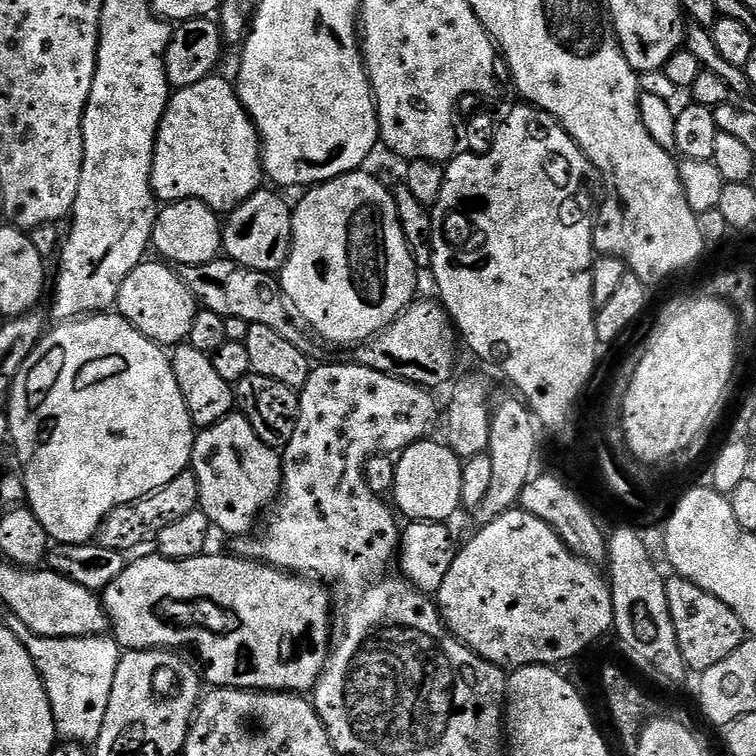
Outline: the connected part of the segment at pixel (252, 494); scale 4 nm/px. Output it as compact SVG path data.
M239 414L222 418L197 435L196 444L192 448L190 470L198 478L199 511L207 514L208 523L213 529L221 528L228 538L235 538L251 529L248 527L255 522L256 515L258 520L262 509L275 501L280 491L280 480L284 477L281 453L266 442L262 442L262 438L254 434L254 426L250 426L247 418Z

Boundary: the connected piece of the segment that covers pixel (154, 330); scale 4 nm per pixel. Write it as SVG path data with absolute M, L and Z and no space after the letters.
M164 262L159 263L139 264L128 275L126 282L122 282L115 307L119 315L130 321L147 340L153 340L161 346L175 346L187 341L190 322L194 322L198 311L198 301L184 285L175 267Z

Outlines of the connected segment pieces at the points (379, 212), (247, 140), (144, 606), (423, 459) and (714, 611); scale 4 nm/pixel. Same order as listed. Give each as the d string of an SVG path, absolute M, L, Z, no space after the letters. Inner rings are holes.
M368 170L347 172L338 178L327 180L325 184L309 187L303 195L304 194L305 196L302 197L297 204L294 204L292 208L292 245L288 251L288 257L284 263L284 267L281 268L278 273L280 285L286 294L289 304L292 305L295 315L299 317L317 337L320 335L328 344L352 344L351 346L359 346L363 344L365 340L372 339L373 336L377 336L378 333L388 327L389 324L395 322L395 320L404 313L404 309L407 308L413 300L417 299L418 296L418 292L416 292L416 275L418 275L418 269L414 258L410 254L410 246L402 234L402 226L398 222L396 197L391 187L388 189L378 177L371 176Z
M213 74L202 82L194 82L194 86L171 93L154 146L152 193L157 201L200 200L216 213L227 214L246 202L246 198L261 191L260 180L264 179L264 166L260 163L260 136L242 106L231 79L223 80L220 74Z
M153 554L129 559L122 572L102 589L111 635L124 650L189 648L196 655L203 679L218 688L311 693L330 651L334 605L329 589L319 579L285 572L259 560L227 555L167 560Z
M436 438L419 440L399 453L395 466L396 480L390 496L401 517L408 516L409 521L448 522L456 511L461 511L464 466L461 457L453 454L447 443L440 441L439 444Z
M673 575L671 579L666 583L666 598L670 606L670 618L678 634L678 646L682 650L685 665L691 671L693 668L693 673L699 674L714 666L714 662L722 662L722 658L744 643L746 633L734 610L714 598L714 594L702 590L682 576Z

